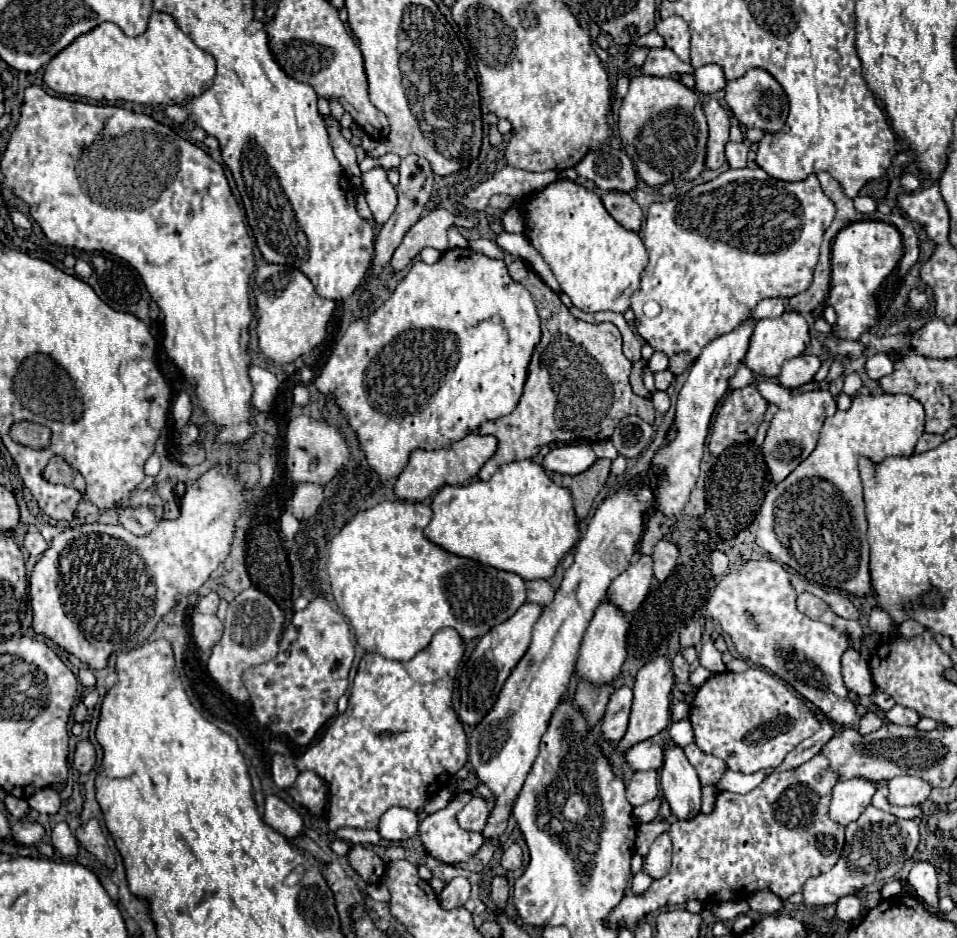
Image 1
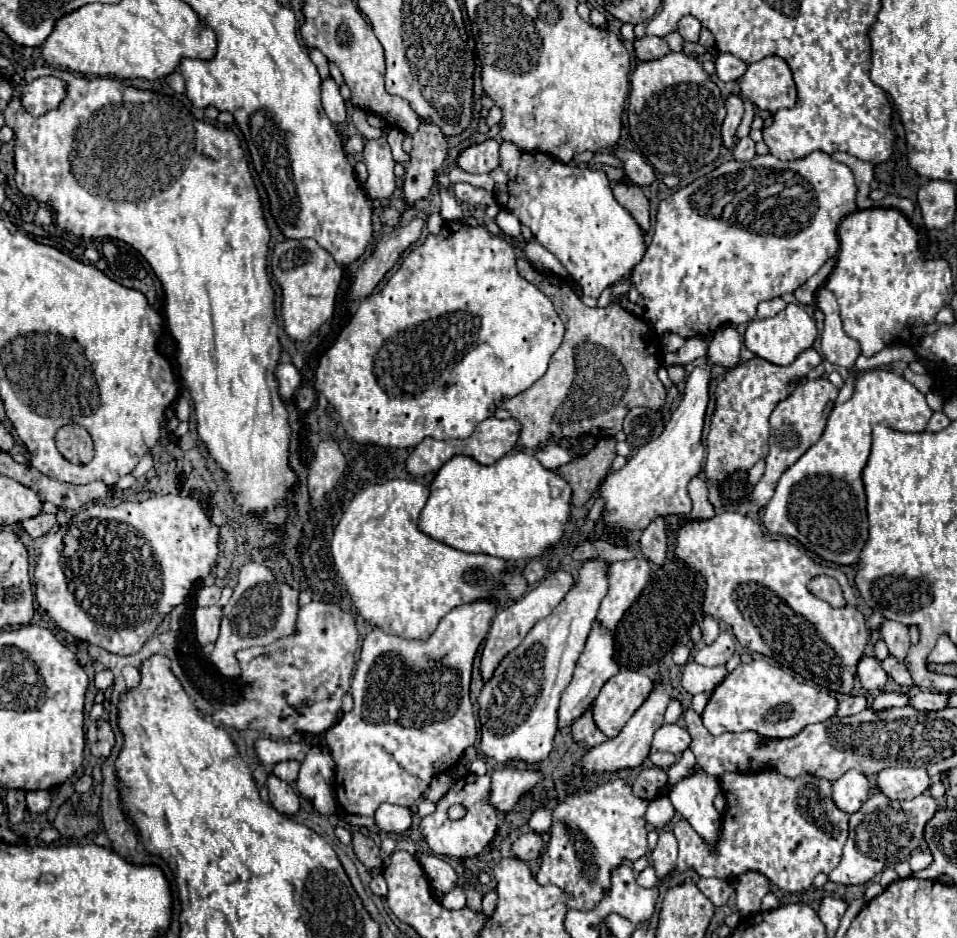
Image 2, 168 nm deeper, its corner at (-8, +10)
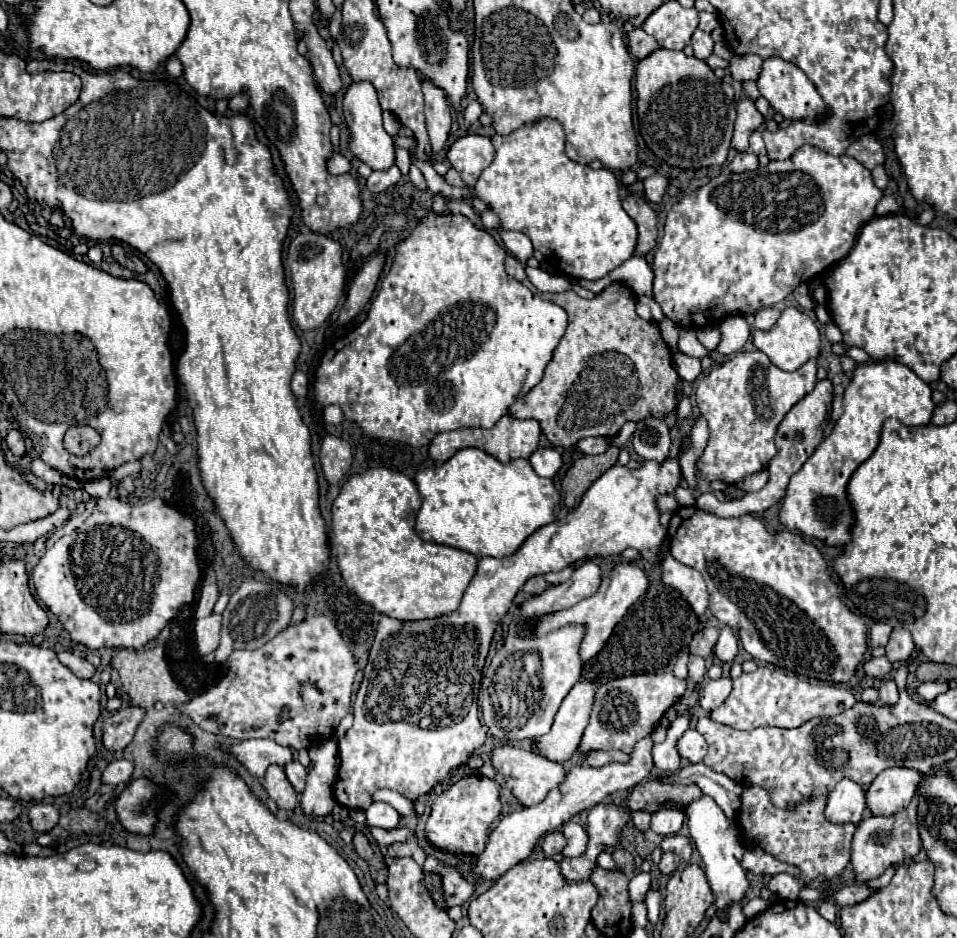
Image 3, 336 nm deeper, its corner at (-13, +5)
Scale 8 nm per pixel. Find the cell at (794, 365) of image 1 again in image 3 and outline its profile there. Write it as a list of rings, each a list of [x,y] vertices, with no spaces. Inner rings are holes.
[[[737,352],[729,362],[711,370],[697,388],[697,404],[709,422],[709,442],[697,462],[701,478],[707,482],[723,480],[735,484],[747,474],[765,470],[777,454],[773,436],[785,414],[805,398],[817,378],[817,360],[805,362],[795,372],[785,372],[759,352]]]

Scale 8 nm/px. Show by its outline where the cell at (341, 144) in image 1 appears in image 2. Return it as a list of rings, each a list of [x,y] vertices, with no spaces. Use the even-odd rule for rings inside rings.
[[[328,77],[322,81],[322,105],[324,105],[324,111],[326,115],[330,117],[332,123],[342,123],[346,119],[346,105],[344,105],[344,99],[340,95],[340,89],[338,89],[338,83]]]

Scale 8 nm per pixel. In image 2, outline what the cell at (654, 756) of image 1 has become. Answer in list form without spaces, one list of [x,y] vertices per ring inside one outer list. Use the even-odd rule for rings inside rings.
[[[662,725],[652,741],[652,749],[668,753],[684,753],[690,747],[690,733],[680,725]]]

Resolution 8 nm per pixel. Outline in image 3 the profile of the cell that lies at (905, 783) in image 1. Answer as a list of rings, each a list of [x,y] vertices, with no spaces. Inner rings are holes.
[[[909,768],[883,770],[865,792],[867,808],[873,814],[901,812],[917,794],[917,786],[923,774]]]

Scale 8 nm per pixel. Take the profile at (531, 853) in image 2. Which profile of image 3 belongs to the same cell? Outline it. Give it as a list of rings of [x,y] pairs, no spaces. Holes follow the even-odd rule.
[[[551,832],[543,838],[541,842],[541,852],[547,856],[547,858],[553,858],[553,856],[559,856],[561,850],[565,846],[565,838],[561,832]]]

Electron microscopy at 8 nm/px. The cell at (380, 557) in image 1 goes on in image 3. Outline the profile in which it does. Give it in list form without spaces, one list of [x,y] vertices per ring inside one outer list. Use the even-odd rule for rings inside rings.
[[[373,468],[365,474],[355,474],[353,478],[349,478],[332,507],[332,514],[335,514],[335,530],[331,542],[337,550],[337,566],[345,584],[379,614],[403,622],[421,618],[441,618],[441,614],[451,614],[453,610],[457,610],[479,562],[477,556],[465,550],[425,542],[417,536],[415,518],[421,510],[421,502],[421,494],[413,480],[387,468]]]

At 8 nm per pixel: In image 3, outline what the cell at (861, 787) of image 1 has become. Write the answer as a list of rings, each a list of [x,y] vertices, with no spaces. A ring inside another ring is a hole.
[[[843,778],[833,792],[829,792],[829,800],[827,800],[827,808],[825,808],[825,816],[827,820],[835,822],[835,824],[859,824],[865,812],[865,790],[849,780]]]

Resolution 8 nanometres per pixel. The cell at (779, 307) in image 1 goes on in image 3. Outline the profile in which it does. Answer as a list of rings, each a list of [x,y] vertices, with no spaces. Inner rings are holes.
[[[763,308],[763,310],[759,310],[755,314],[755,326],[759,330],[769,330],[777,322],[779,316],[781,316],[781,310],[777,310],[777,308]]]

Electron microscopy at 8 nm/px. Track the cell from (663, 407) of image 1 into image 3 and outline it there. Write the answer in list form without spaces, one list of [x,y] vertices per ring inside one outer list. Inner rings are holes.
[[[683,352],[673,354],[673,366],[675,366],[679,378],[685,380],[685,382],[693,382],[693,380],[699,376],[699,372],[701,372],[701,362],[699,362],[699,358],[685,356]]]

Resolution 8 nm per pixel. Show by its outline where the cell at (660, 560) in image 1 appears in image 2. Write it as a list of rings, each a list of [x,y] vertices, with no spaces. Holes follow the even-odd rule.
[[[656,517],[644,531],[640,537],[640,551],[642,555],[656,563],[662,565],[664,557],[666,557],[666,528],[664,517]]]

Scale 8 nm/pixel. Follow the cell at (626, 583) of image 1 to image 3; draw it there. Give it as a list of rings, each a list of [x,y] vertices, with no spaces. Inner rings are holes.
[[[619,562],[611,572],[603,574],[601,586],[597,588],[597,592],[593,596],[583,598],[581,602],[577,602],[575,606],[571,606],[567,610],[543,616],[537,622],[537,626],[533,630],[533,636],[543,636],[543,634],[547,634],[551,630],[557,630],[557,628],[561,628],[565,624],[571,624],[571,622],[583,622],[583,624],[587,624],[587,636],[581,642],[581,658],[591,660],[593,656],[597,656],[603,650],[603,646],[609,640],[617,622],[627,614],[631,604],[635,604],[641,598],[641,594],[645,594],[647,588],[649,588],[649,578],[639,566],[635,566],[631,562]]]

